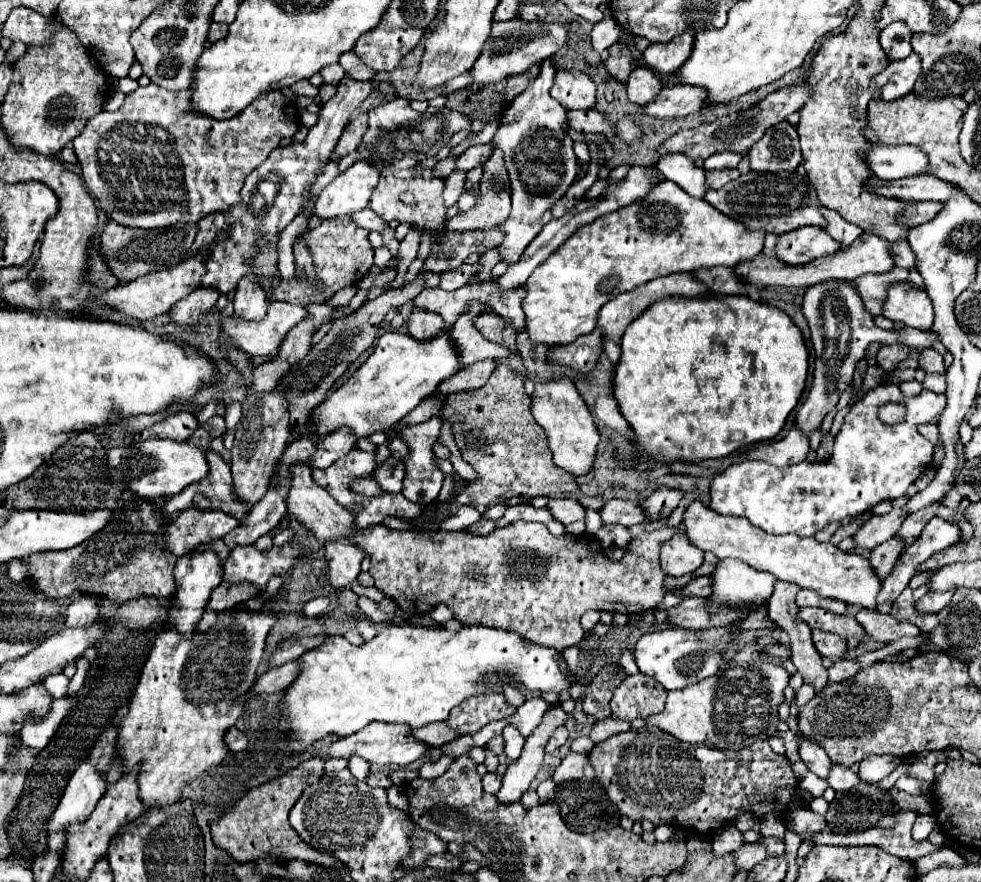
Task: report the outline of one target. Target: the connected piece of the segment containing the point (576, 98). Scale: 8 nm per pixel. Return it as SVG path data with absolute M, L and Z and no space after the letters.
M557 70L551 96L567 110L595 108L595 84L579 70Z

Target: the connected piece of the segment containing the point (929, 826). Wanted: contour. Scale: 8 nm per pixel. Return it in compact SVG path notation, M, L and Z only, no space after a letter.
M918 815L912 829L913 838L917 841L928 838L931 831L935 828L936 821L931 815Z

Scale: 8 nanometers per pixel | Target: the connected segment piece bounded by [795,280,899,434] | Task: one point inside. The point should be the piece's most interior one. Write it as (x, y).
(841, 329)

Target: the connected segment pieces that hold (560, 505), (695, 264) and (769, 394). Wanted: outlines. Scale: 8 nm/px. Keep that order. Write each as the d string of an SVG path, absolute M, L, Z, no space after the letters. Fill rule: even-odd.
M571 498L549 500L547 508L551 510L553 518L563 522L565 526L571 522L577 522L577 520L585 520L585 508L577 500L571 500Z
M663 179L651 189L645 200L634 202L613 214L605 214L599 220L579 228L543 264L535 268L535 272L525 282L527 296L523 298L527 334L533 342L543 342L549 346L571 344L575 338L593 332L601 306L613 300L617 294L633 290L653 278L667 276L673 272L693 272L697 268L713 266L733 268L743 260L753 260L761 254L763 236L765 232L747 230L741 222L729 220L729 216L717 212L705 200L693 198L674 182ZM644 204L645 216L641 216L640 207Z
M667 296L657 300L653 306L649 306L623 334L621 340L621 358L615 366L615 378L613 378L613 396L619 404L619 410L627 424L631 426L633 434L633 446L641 452L641 456L651 458L659 464L673 464L673 462L699 462L709 458L725 458L733 454L735 450L755 444L773 440L781 428L785 426L785 420L789 412L797 406L807 378L809 368L809 352L805 348L801 330L791 322L791 318L781 312L779 308L773 308L763 302L755 302L749 296L707 296L707 298L683 298L683 296ZM733 432L743 432L743 440L733 440Z

